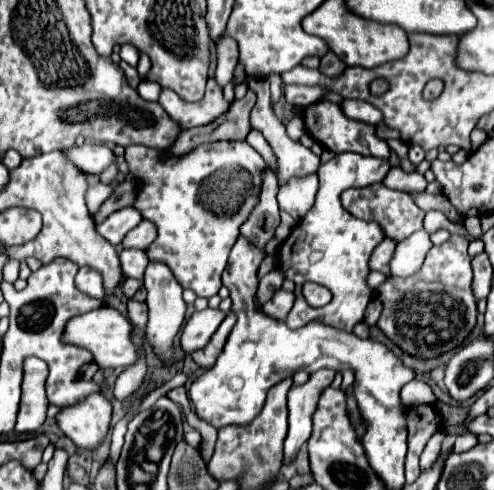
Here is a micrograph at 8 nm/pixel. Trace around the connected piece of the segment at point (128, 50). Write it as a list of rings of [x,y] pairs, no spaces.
[[[123,44],[121,46],[121,60],[125,60],[127,64],[131,64],[131,66],[136,67],[137,62],[139,62],[139,50],[137,48],[133,48],[131,44],[127,46],[127,44]]]

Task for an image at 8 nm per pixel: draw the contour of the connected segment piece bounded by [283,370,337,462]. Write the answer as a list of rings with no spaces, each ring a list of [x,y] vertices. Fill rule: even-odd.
[[[317,370],[309,374],[309,380],[301,386],[293,386],[289,390],[289,432],[285,438],[285,462],[291,462],[299,452],[301,444],[305,444],[311,436],[311,416],[317,408],[317,400],[321,392],[333,382],[337,372],[333,370]]]

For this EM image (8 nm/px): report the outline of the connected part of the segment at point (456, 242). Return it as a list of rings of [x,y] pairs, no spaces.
[[[451,234],[447,242],[433,246],[427,252],[417,274],[407,278],[387,278],[375,290],[375,296],[383,304],[377,320],[379,330],[405,354],[417,360],[431,360],[459,348],[477,324],[477,300],[471,292],[473,270],[467,244],[467,238]]]

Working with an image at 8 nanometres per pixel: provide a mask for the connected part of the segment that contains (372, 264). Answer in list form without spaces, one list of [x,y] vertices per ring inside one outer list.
[[[383,240],[371,254],[371,260],[369,260],[369,268],[371,270],[379,270],[383,272],[385,276],[389,276],[389,260],[393,256],[393,250],[395,250],[395,244],[393,240]]]

